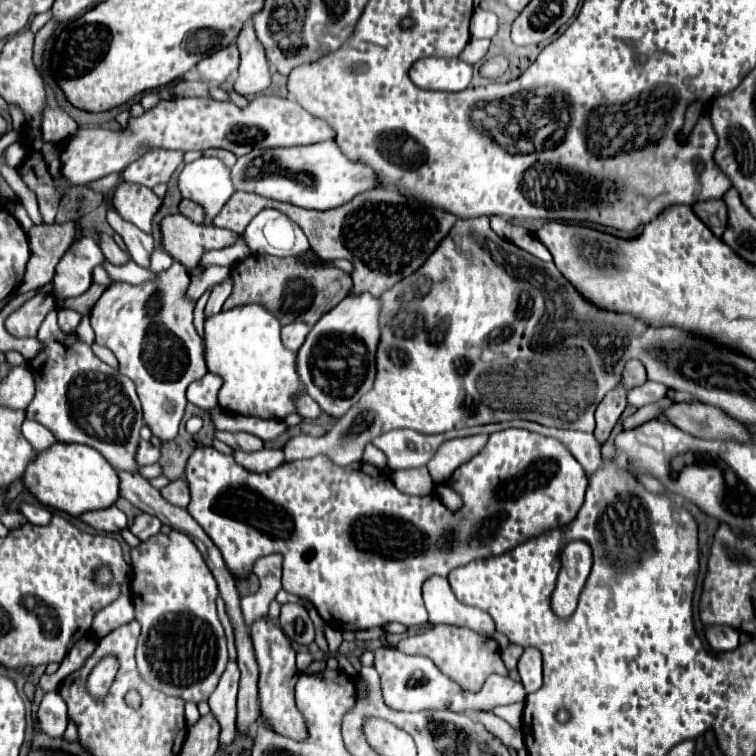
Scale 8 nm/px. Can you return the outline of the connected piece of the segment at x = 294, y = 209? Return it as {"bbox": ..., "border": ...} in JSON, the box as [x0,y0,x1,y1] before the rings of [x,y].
{"bbox":[213,189,457,295],"border":[[[371,189],[369,193],[361,193],[361,197],[337,207],[337,209],[329,209],[329,211],[309,211],[309,209],[301,209],[297,205],[291,205],[291,203],[281,203],[281,201],[275,201],[275,199],[267,199],[267,197],[261,197],[257,193],[245,193],[245,191],[237,191],[225,205],[223,209],[219,211],[219,215],[213,219],[213,225],[215,227],[223,227],[223,229],[231,229],[235,231],[237,235],[243,235],[245,227],[249,225],[249,221],[261,211],[261,209],[267,209],[267,207],[273,207],[273,209],[279,209],[283,213],[287,213],[301,229],[303,233],[307,235],[309,239],[309,245],[312,251],[308,251],[303,254],[305,263],[315,263],[321,259],[347,259],[353,263],[353,291],[351,293],[363,293],[363,291],[369,291],[373,295],[383,295],[387,289],[391,289],[397,281],[401,281],[403,277],[409,277],[413,275],[425,261],[427,257],[441,245],[441,241],[449,235],[451,227],[455,225],[457,217],[453,213],[447,213],[443,209],[435,209],[435,207],[429,207],[429,205],[423,205],[425,201],[423,199],[413,199],[397,189]]]}

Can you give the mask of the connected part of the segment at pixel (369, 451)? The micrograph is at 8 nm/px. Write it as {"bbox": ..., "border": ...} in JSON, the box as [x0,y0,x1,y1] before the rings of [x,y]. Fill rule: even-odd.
{"bbox":[362,443,385,469],"border":[[[371,443],[366,446],[362,460],[363,462],[375,465],[377,469],[383,469],[385,467],[385,453],[381,449],[377,449],[375,445],[371,445]]]}

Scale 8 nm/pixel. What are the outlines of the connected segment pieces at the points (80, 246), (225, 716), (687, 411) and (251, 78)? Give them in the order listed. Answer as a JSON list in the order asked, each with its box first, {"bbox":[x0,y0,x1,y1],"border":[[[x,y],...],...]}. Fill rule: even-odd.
[{"bbox":[53,237,105,299],"border":[[[81,237],[59,261],[53,277],[53,293],[61,299],[79,297],[91,287],[93,267],[105,261],[99,243],[93,237]]]},{"bbox":[209,659,239,745],"border":[[[229,659],[227,669],[223,671],[217,687],[209,695],[209,707],[221,725],[221,737],[219,737],[221,745],[229,745],[235,737],[237,685],[239,685],[239,669],[237,663]]]},{"bbox":[661,403,749,441],"border":[[[671,403],[661,411],[661,415],[679,427],[685,433],[691,433],[699,439],[727,439],[733,437],[737,441],[745,441],[749,433],[727,413],[713,405],[705,403]]]},{"bbox":[235,23,271,97],"border":[[[251,23],[245,25],[241,37],[237,37],[237,47],[241,53],[241,65],[239,77],[235,81],[235,91],[245,97],[263,93],[271,87],[271,71],[263,45],[257,41]]]}]

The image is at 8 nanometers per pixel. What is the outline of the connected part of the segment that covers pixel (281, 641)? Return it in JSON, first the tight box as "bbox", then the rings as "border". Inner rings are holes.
{"bbox":[251,615,309,741],"border":[[[265,615],[253,621],[251,625],[251,637],[253,637],[253,649],[259,663],[259,701],[261,701],[261,713],[269,719],[269,725],[291,739],[303,741],[309,737],[307,733],[307,721],[301,715],[301,711],[295,705],[293,687],[297,683],[299,671],[295,667],[295,649],[291,647],[289,637]]]}

